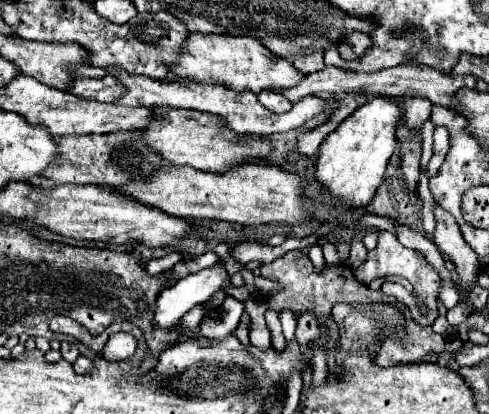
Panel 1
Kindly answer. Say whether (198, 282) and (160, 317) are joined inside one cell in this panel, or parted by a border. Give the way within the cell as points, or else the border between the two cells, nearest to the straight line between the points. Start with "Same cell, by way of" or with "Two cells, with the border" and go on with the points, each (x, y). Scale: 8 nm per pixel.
Same cell, by way of (161, 317)

